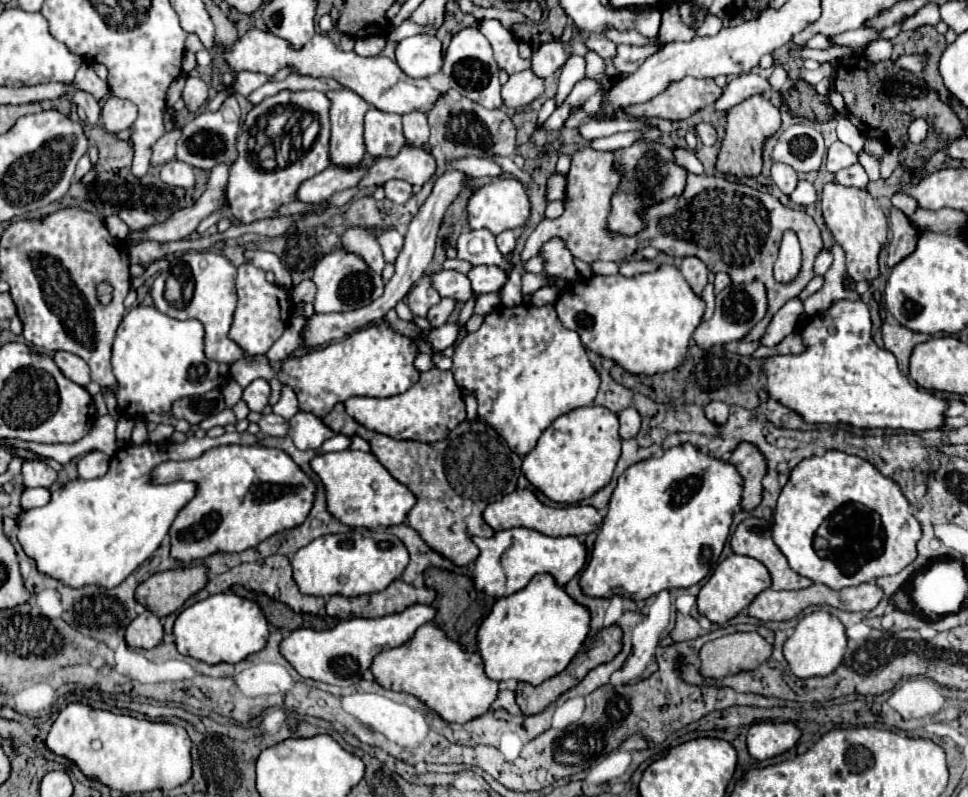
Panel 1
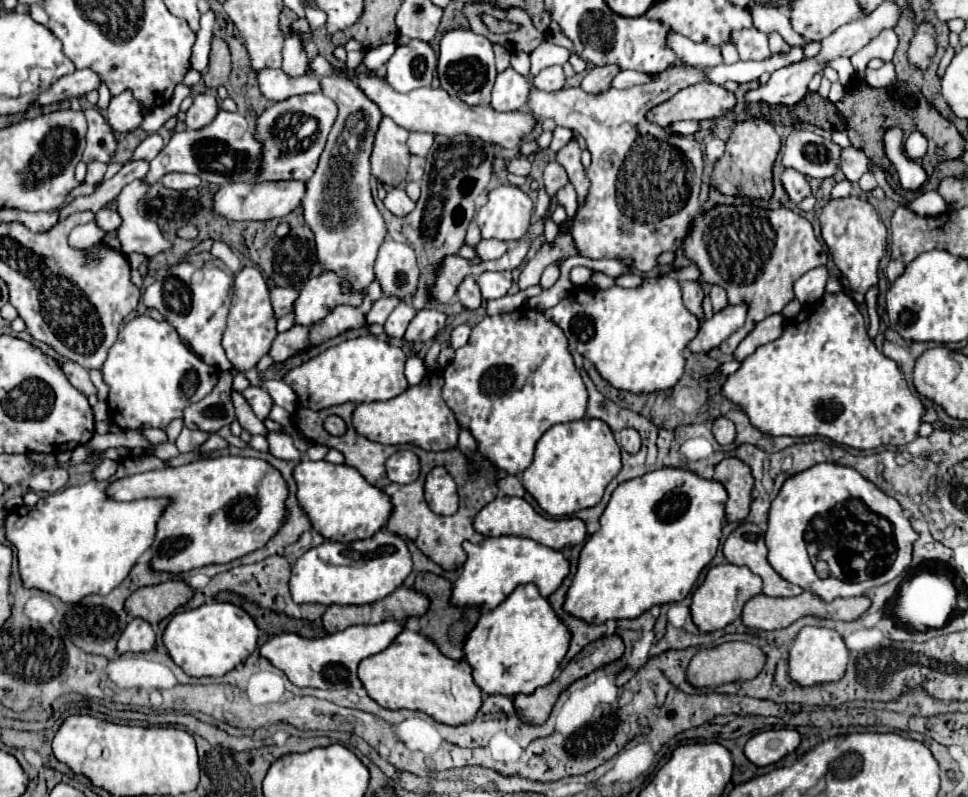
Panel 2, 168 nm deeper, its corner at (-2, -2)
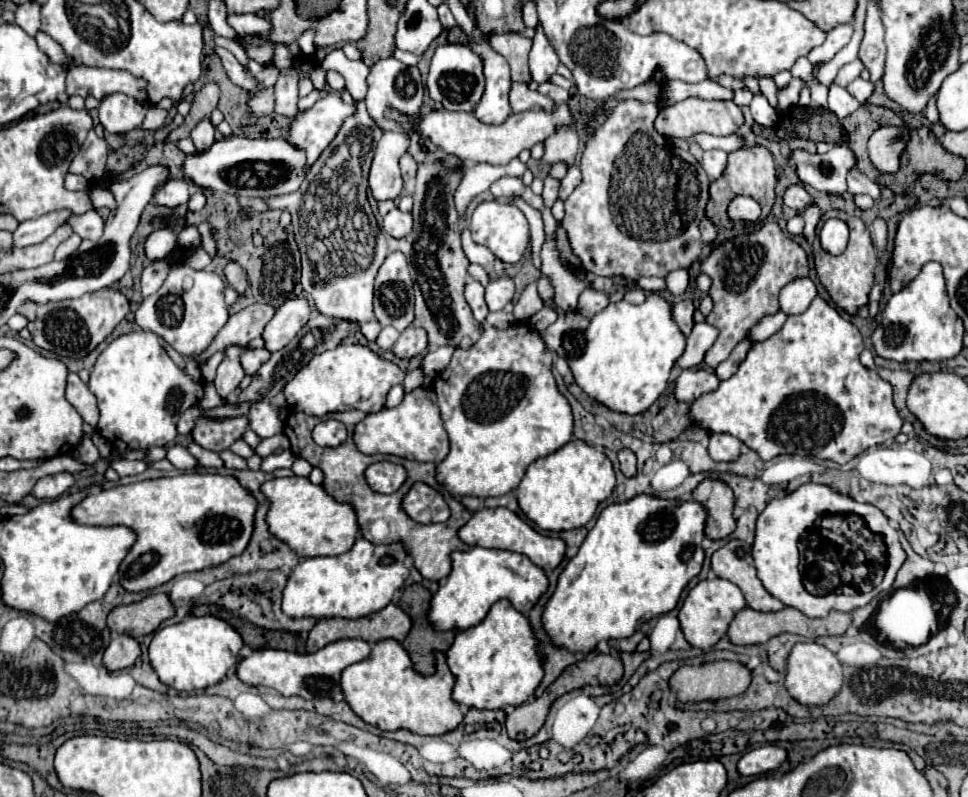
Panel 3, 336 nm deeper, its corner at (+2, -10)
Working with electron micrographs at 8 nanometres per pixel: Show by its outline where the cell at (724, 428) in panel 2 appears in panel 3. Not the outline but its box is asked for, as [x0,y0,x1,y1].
[709,434,741,462]

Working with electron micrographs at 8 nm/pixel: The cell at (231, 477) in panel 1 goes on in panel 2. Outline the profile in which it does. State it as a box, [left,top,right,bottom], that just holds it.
[105,456,287,574]

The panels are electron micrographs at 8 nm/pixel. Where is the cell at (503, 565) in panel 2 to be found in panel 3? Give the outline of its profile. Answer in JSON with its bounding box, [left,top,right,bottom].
[429,546,549,630]

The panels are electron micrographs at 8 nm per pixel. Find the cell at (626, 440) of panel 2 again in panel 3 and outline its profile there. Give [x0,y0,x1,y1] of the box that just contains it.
[619,448,637,476]

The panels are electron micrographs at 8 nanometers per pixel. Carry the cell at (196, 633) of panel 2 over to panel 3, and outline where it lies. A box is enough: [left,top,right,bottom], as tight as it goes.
[149,616,243,692]

